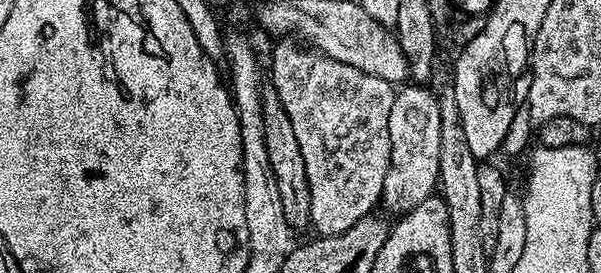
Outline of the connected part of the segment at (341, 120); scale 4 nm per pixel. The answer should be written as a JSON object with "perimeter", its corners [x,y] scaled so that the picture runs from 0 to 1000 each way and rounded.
{"perimeter":[[[488,150],[463,158],[468,161],[456,179],[444,260],[454,271],[451,315],[458,341],[464,341],[478,429],[484,429],[491,505],[498,513],[498,549],[504,560],[504,604],[511,604],[511,678],[517,692],[514,813],[529,864],[562,861],[584,839],[591,810],[622,784],[626,758],[621,755],[634,744],[637,648],[644,648],[651,575],[644,443],[649,440],[657,319],[637,297],[637,282],[604,267],[604,253],[591,253],[591,238],[557,223],[512,168]]]}

